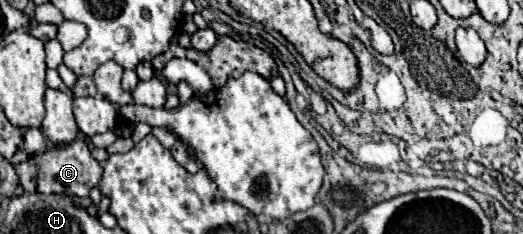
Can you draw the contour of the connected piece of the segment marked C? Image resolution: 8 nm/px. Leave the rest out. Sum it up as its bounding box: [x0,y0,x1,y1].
[17,140,103,196]

